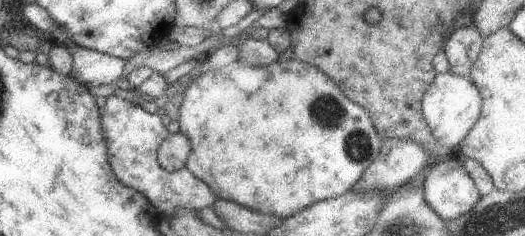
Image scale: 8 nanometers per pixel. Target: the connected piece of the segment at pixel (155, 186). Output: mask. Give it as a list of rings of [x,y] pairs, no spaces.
[[[108,94],[104,106],[99,108],[98,113],[99,128],[105,141],[107,164],[110,166],[111,174],[127,188],[134,188],[142,194],[155,214],[164,214],[176,206],[186,206],[198,211],[209,207],[216,200],[214,192],[208,190],[208,186],[192,174],[174,171],[168,173],[157,164],[158,146],[168,133],[161,118],[153,110],[144,105],[134,106],[124,98]]]

